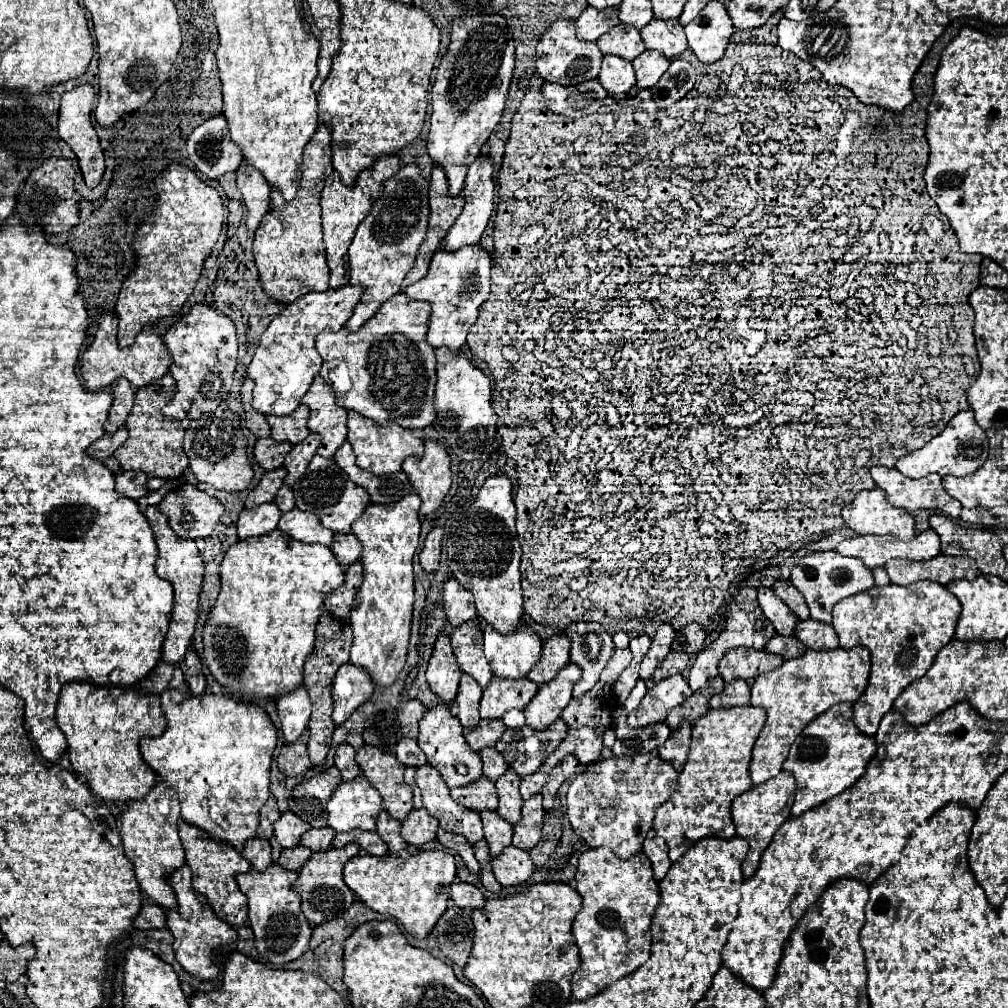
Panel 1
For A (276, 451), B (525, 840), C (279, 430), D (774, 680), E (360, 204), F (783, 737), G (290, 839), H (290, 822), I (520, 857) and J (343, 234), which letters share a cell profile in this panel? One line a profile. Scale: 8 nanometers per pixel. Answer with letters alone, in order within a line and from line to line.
A
B
C
D F
E J
G H
I

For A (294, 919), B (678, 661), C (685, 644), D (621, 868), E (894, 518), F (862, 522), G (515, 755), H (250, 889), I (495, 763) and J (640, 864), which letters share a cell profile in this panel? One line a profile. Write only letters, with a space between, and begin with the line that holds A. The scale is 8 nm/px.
A H
B
C
D J
E F
G
I

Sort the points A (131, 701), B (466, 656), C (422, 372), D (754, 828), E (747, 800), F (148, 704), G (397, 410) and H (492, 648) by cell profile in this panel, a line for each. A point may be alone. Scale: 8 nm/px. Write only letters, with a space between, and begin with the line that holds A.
A F
B
C G
D E
H

